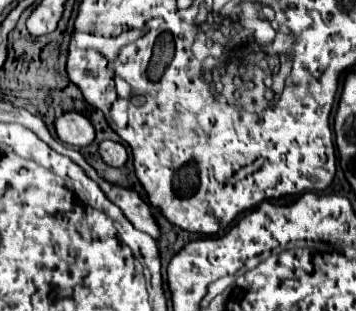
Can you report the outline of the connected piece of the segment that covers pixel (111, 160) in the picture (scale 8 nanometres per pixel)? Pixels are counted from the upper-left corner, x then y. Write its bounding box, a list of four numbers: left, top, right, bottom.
[99,140,127,166]

